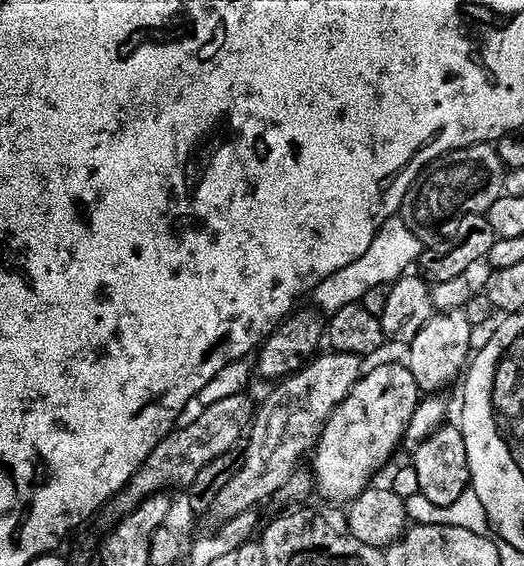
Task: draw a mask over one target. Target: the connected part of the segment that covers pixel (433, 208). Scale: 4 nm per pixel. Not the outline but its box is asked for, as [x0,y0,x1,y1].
[399,143,506,235]

